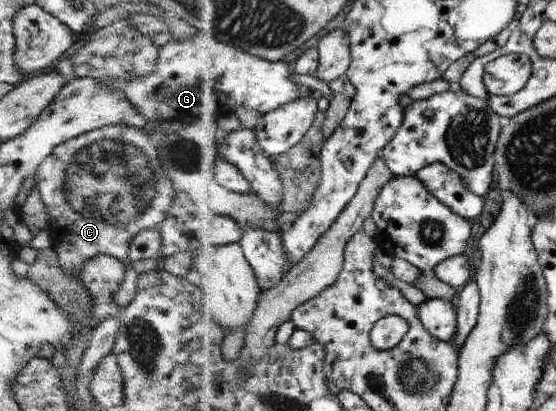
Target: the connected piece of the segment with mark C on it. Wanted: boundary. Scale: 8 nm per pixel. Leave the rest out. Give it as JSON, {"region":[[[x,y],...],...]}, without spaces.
{"region":[[[109,124],[79,135],[54,148],[36,171],[36,186],[42,202],[53,218],[48,230],[52,247],[56,247],[61,267],[74,278],[79,278],[82,265],[89,258],[110,255],[123,262],[125,277],[115,294],[116,302],[123,308],[132,302],[137,291],[137,276],[129,259],[130,241],[141,230],[157,228],[169,213],[174,195],[172,181],[159,159],[159,147],[150,139],[150,133],[132,129],[123,124]]]}

